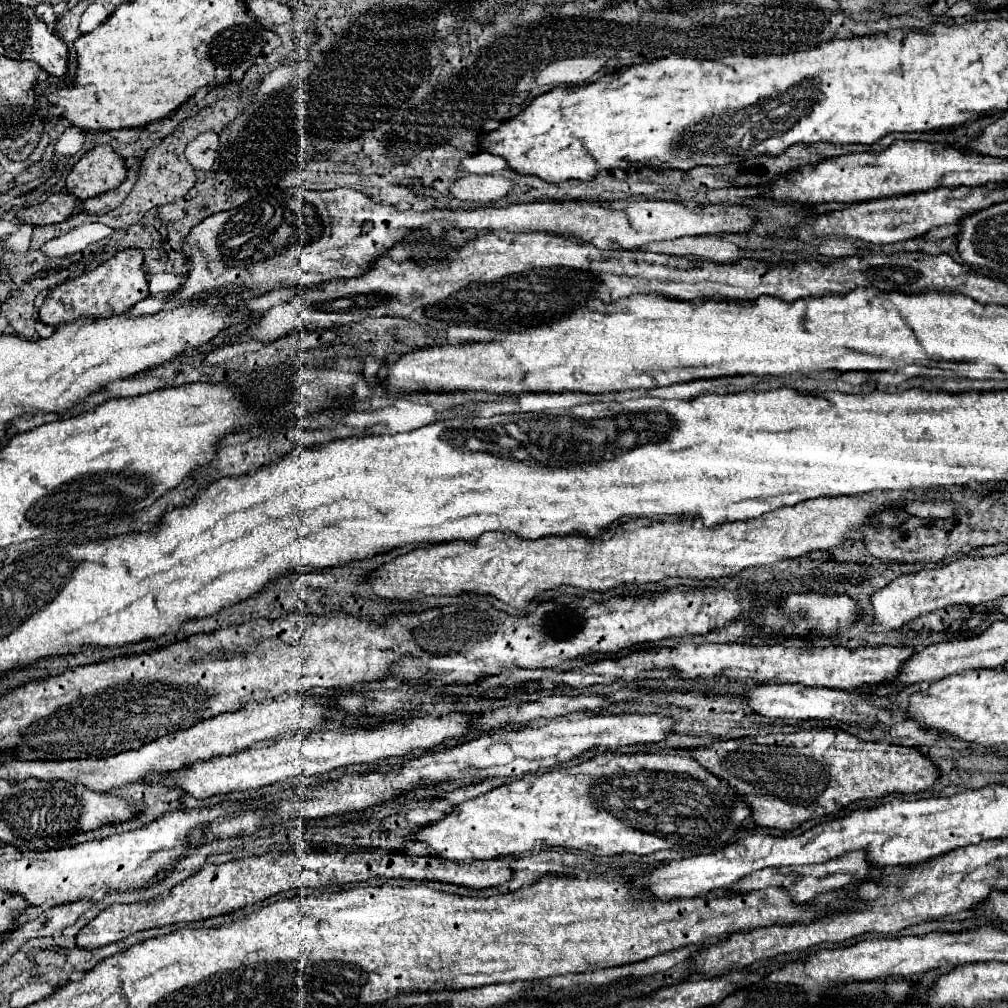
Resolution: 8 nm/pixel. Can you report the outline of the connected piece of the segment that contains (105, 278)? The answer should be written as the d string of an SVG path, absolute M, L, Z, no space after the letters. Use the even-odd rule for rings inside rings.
M128 248L100 264L94 272L82 274L80 278L72 282L64 282L50 290L46 296L44 304L38 310L38 318L44 324L50 326L60 326L64 322L70 322L80 316L114 316L114 314L124 314L128 312L136 302L148 298L148 282L146 274L142 270L144 264L144 254L140 250Z

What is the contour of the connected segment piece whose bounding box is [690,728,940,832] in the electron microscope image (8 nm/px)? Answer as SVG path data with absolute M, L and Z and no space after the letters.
M828 728L828 730L800 730L800 732L792 732L792 734L768 734L768 736L756 736L756 738L740 738L740 740L726 740L726 742L714 742L708 748L696 748L690 750L692 758L698 760L704 768L708 768L714 776L718 776L720 780L726 780L754 810L752 818L758 826L768 826L768 828L778 828L782 832L792 832L794 828L798 828L802 822L810 820L810 818L822 818L822 816L830 816L830 814L838 814L842 808L846 808L852 802L858 800L874 800L874 798L884 798L888 794L918 794L918 792L926 792L932 788L932 784L938 780L940 770L938 766L924 756L920 750L916 748L906 748L902 750L902 746L890 746L888 742L864 742L854 734L848 734L840 728Z

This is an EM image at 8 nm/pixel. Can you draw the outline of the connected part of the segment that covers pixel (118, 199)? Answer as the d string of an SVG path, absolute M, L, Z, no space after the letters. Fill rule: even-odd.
M140 166L128 170L128 178L126 178L118 188L114 188L114 190L110 190L110 192L104 192L104 194L100 194L100 196L94 196L94 198L84 200L82 206L80 206L80 212L84 212L84 214L98 214L98 216L110 212L114 206L122 204L122 200L130 194L132 186L134 186L136 180L138 180L138 174L140 174Z

